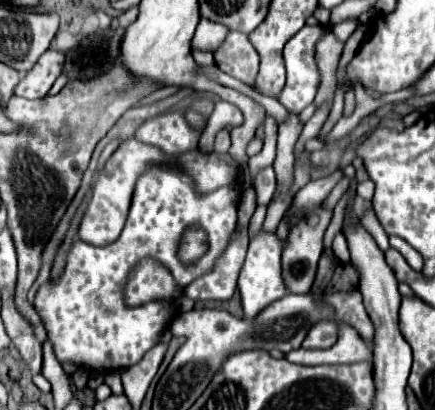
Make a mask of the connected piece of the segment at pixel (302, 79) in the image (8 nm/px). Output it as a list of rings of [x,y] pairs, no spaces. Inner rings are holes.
[[[304,25],[283,49],[288,81],[280,93],[280,103],[294,113],[300,113],[316,97],[316,83],[320,81],[316,69],[316,39],[324,37],[324,25]]]

